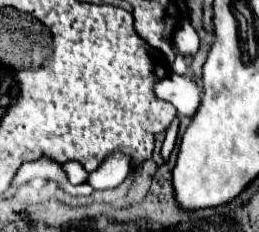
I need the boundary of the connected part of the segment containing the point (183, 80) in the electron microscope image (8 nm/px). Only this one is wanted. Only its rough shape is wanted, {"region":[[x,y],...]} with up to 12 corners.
{"region":[[168,75],[154,83],[154,95],[192,117],[200,85],[190,75]]}

